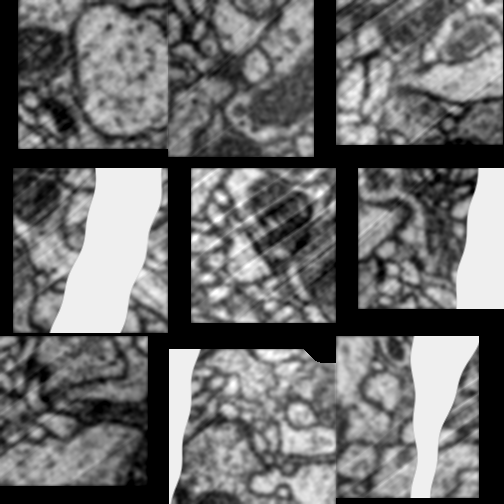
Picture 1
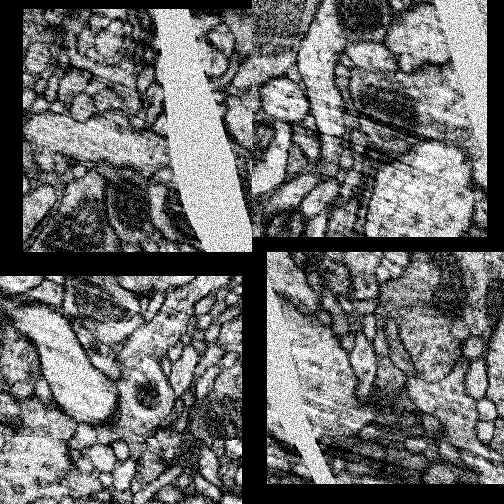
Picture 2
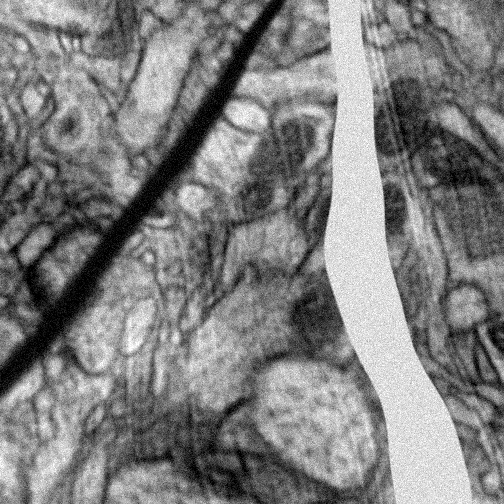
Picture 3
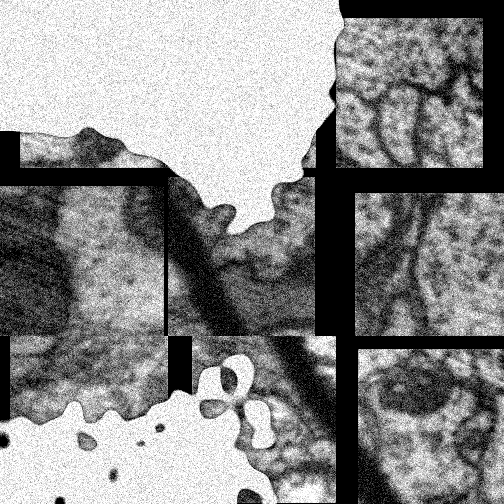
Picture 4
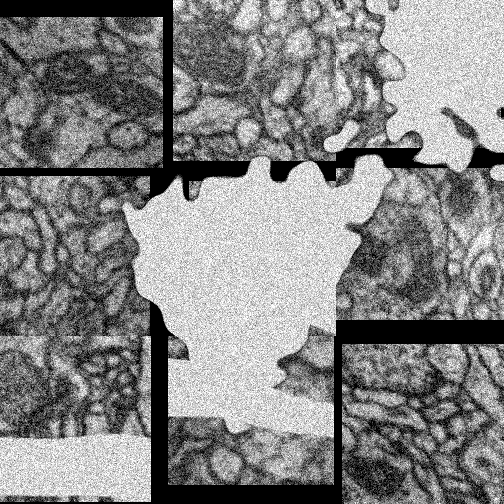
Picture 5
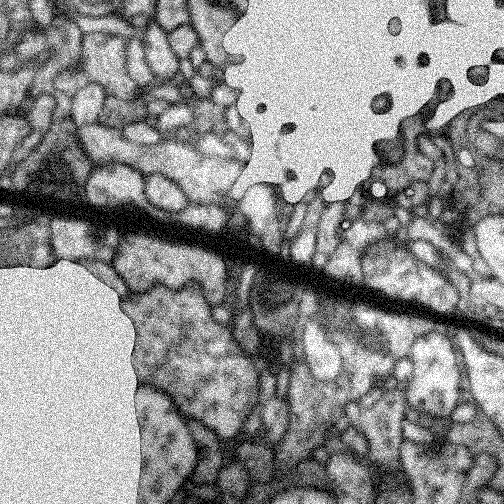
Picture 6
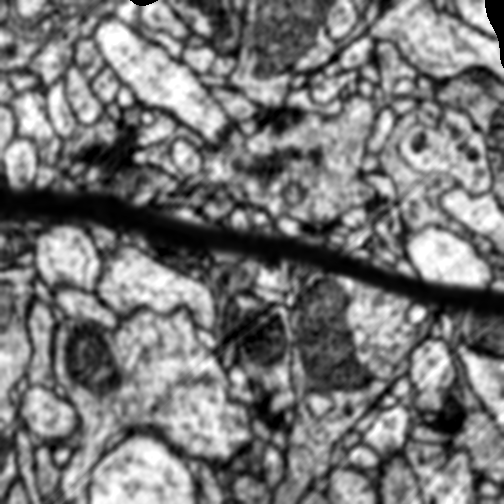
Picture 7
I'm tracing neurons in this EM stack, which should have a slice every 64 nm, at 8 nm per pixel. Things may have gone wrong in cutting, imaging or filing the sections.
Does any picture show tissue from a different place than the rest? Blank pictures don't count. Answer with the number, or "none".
4

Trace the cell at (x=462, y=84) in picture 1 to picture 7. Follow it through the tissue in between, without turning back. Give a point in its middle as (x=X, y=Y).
(x=156, y=81)

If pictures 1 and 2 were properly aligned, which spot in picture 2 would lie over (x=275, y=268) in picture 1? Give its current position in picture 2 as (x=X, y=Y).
(x=31, y=246)

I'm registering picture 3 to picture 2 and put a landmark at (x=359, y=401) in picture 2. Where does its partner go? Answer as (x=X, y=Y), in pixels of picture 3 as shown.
(x=162, y=386)

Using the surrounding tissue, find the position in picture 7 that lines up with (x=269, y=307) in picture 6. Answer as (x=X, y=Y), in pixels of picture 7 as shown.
(x=259, y=353)

